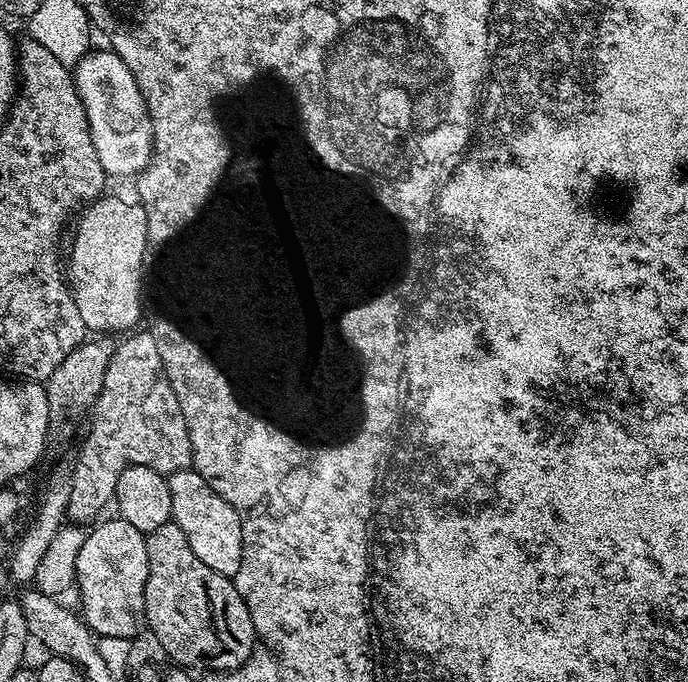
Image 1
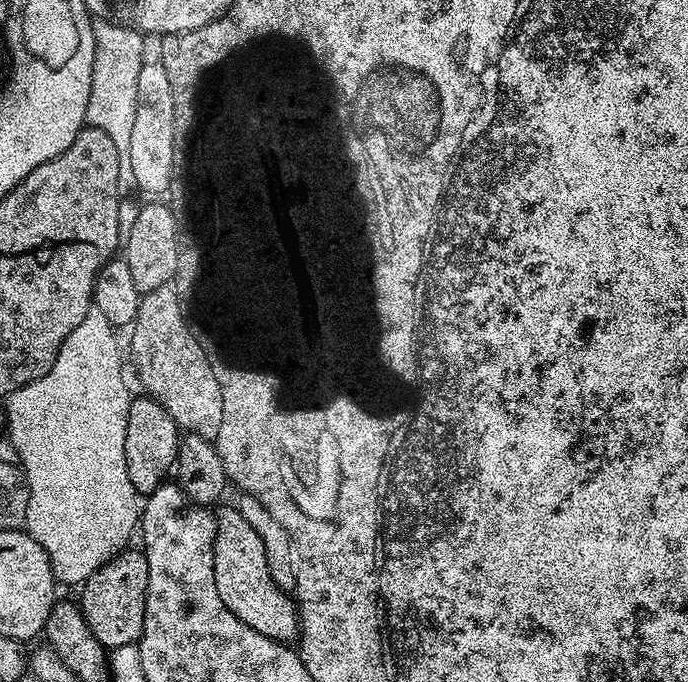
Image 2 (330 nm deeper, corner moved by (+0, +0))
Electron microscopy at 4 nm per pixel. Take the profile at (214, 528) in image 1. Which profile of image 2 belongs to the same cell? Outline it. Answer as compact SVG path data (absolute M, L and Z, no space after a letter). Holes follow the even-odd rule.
M228 506L215 513L216 533L214 534L214 586L218 586L218 598L222 598L222 606L234 614L250 630L258 630L258 634L266 634L266 638L281 642L292 642L300 631L300 617L295 599L285 589L279 588L270 578L270 566L266 566L266 546L262 546L262 538L258 538L254 526L242 518L235 506Z

